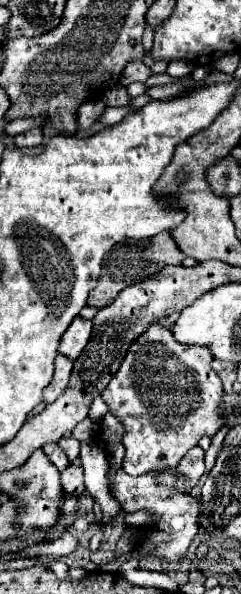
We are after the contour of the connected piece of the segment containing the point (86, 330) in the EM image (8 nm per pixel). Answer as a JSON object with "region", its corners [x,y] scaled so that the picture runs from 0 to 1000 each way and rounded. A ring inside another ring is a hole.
{"region":[[[315,534],[290,551],[274,554],[274,561],[257,564],[257,574],[249,574],[249,584],[241,584],[241,594],[290,601],[290,604],[315,604],[365,571],[373,571],[373,561],[382,561],[382,540],[373,537],[340,537],[340,534]]]}

